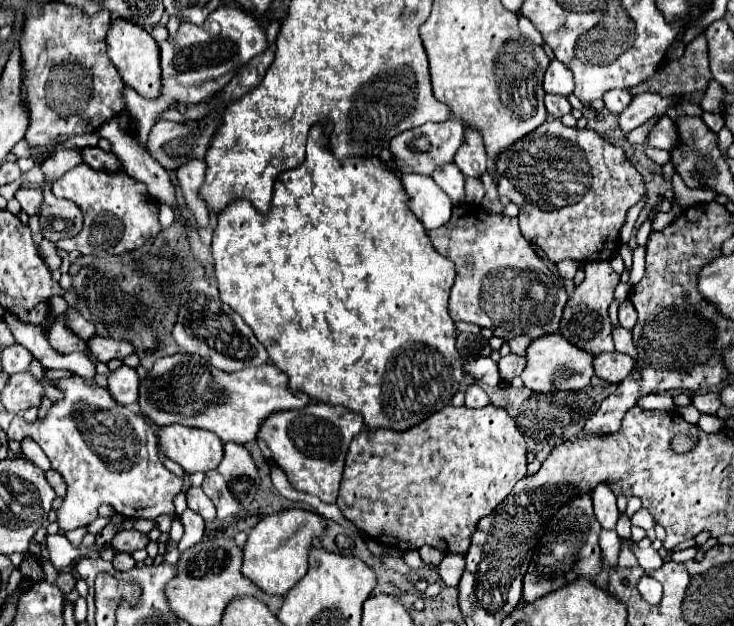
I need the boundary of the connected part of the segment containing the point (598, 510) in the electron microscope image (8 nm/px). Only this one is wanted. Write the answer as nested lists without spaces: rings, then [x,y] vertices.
[[[597,484],[591,494],[593,494],[593,508],[595,508],[595,516],[597,516],[599,524],[603,528],[613,530],[615,528],[615,522],[617,522],[617,516],[619,516],[613,490],[609,486]]]

